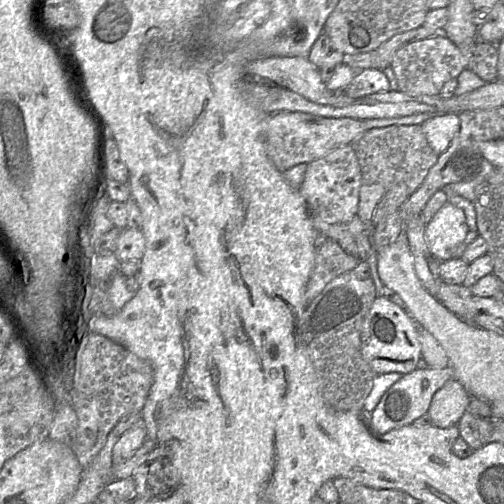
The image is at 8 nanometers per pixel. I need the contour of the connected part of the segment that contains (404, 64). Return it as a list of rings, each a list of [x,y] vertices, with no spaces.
[[[441,33],[401,47],[393,57],[391,68],[398,82],[398,91],[409,96],[422,96],[440,94],[443,85],[456,79],[467,65],[459,48]]]

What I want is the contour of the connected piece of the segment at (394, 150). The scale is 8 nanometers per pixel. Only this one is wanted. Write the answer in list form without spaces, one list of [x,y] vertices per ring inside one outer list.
[[[394,125],[368,130],[350,144],[362,173],[358,217],[369,226],[380,201],[389,188],[403,187],[409,197],[422,185],[439,155],[430,147],[419,125]]]

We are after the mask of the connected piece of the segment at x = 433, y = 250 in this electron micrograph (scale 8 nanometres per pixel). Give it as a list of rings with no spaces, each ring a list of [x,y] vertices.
[[[448,202],[426,225],[426,242],[430,253],[438,261],[453,258],[454,251],[470,231],[464,212]]]

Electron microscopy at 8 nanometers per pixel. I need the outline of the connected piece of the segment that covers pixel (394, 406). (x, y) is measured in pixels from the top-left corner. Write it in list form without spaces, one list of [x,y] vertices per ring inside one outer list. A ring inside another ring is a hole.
[[[451,366],[442,369],[418,367],[414,371],[402,375],[381,397],[370,415],[369,428],[382,435],[393,429],[413,423],[428,412],[434,394],[449,380],[453,379]]]

